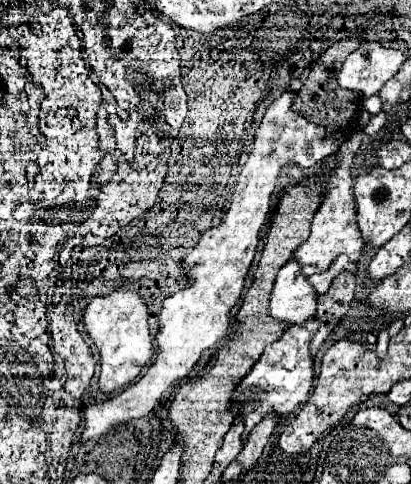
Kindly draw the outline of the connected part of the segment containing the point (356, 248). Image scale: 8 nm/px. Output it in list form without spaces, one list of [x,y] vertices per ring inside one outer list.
[[[355,132],[339,148],[339,152],[333,158],[333,166],[329,170],[321,168],[321,170],[311,172],[311,174],[323,174],[323,180],[327,182],[329,192],[325,194],[321,208],[315,212],[311,236],[295,250],[295,260],[301,264],[305,276],[325,272],[339,254],[345,254],[351,262],[357,262],[363,252],[363,238],[357,226],[357,216],[355,216],[357,208],[355,208],[355,196],[353,196],[353,184],[351,184],[351,172],[349,172],[353,156],[359,150],[359,144],[361,144],[361,132]]]

